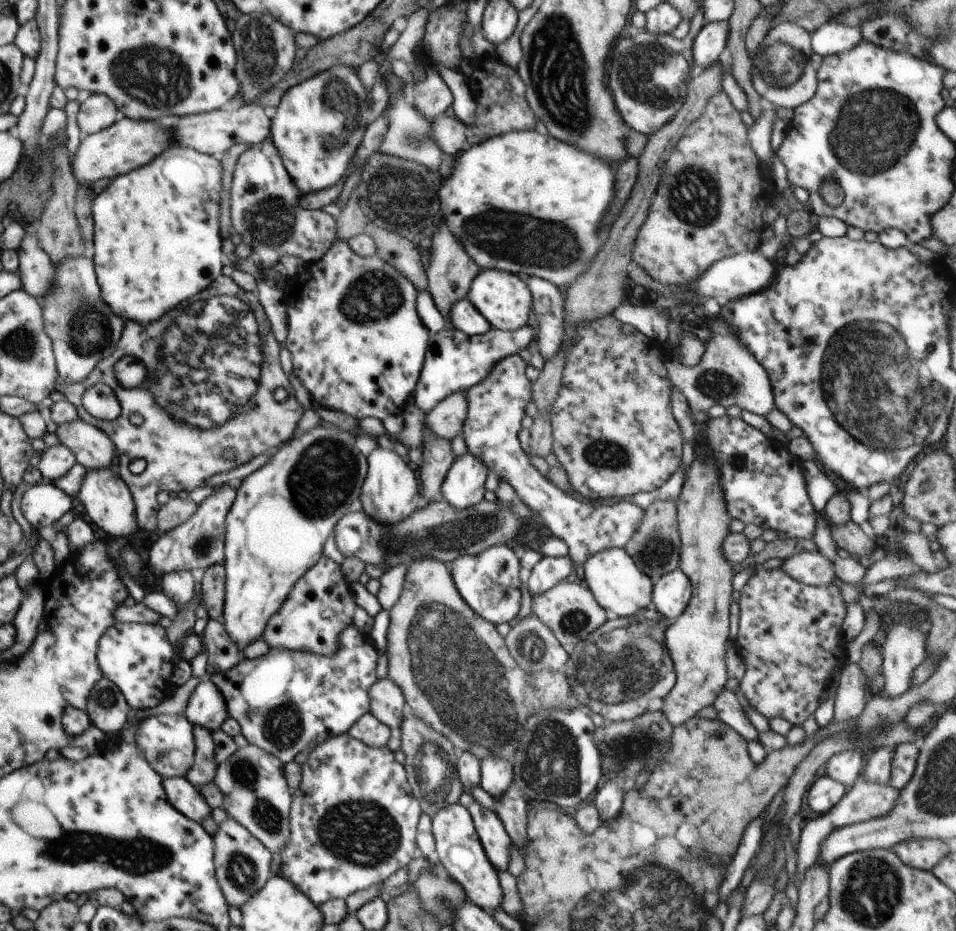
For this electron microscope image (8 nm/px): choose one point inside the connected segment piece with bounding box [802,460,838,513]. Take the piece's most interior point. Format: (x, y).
(820, 488)

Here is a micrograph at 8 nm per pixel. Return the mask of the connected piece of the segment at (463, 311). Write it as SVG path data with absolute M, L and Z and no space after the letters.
M467 298L456 302L449 315L453 328L465 332L468 336L483 335L492 328L484 315L480 314Z

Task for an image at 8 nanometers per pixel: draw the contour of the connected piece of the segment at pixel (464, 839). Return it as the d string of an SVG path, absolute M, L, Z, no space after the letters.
M459 802L447 804L431 819L435 838L434 859L441 863L450 878L464 887L470 902L484 910L502 910L500 904L504 894L498 873L484 852L470 811Z

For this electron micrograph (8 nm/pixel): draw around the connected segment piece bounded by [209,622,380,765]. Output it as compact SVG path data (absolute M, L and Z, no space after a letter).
M353 622L351 625L345 626L344 630L339 634L339 645L337 651L333 655L319 655L312 651L293 651L288 649L282 649L278 647L270 647L267 654L261 655L255 659L241 658L241 661L233 666L230 670L224 671L223 673L214 673L209 675L209 679L219 688L219 691L224 697L228 714L236 722L240 723L241 734L246 738L250 745L259 746L262 750L269 752L279 758L284 765L294 761L296 754L302 752L302 750L312 750L316 748L320 743L340 736L341 734L348 733L352 728L352 725L364 714L370 710L370 697L369 688L375 684L378 680L376 667L379 659L378 651L376 650L373 641L371 640L370 634L366 634L361 631Z

